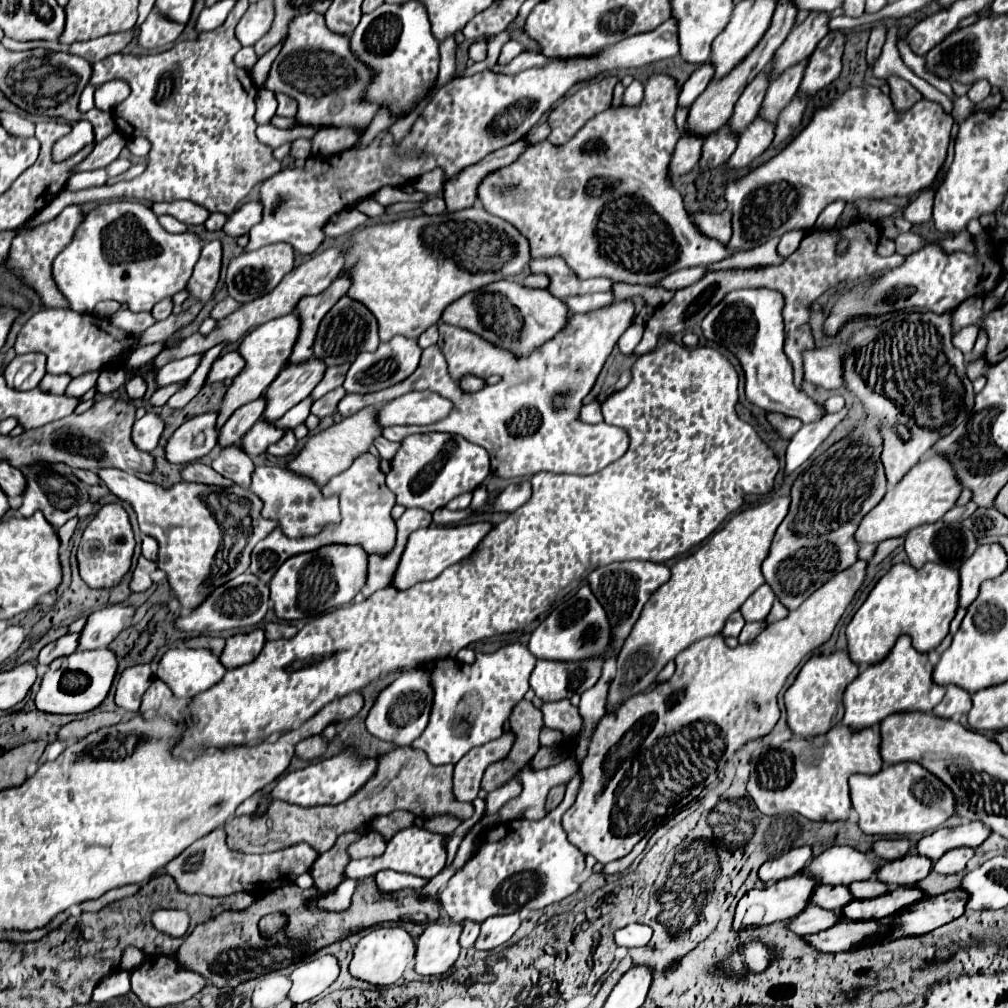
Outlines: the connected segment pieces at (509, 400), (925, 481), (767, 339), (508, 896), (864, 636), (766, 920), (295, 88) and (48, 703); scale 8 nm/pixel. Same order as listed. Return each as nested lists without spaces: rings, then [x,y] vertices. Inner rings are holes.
[[[625,299],[625,301],[613,301],[611,305],[601,307],[601,309],[595,309],[595,311],[589,311],[589,313],[571,313],[571,315],[569,315],[569,323],[567,323],[567,325],[565,325],[565,327],[563,327],[563,329],[561,329],[561,331],[559,331],[559,333],[557,333],[553,339],[549,339],[549,343],[543,343],[541,347],[537,347],[537,351],[529,353],[527,357],[517,357],[517,355],[513,355],[511,351],[497,347],[497,345],[489,343],[487,339],[481,339],[481,335],[475,335],[473,331],[467,331],[467,329],[461,329],[461,327],[457,329],[457,327],[453,327],[453,325],[439,323],[439,341],[437,341],[437,345],[439,345],[441,349],[439,349],[437,345],[427,347],[427,349],[423,351],[423,357],[421,357],[421,363],[419,363],[417,371],[415,371],[415,373],[413,373],[409,379],[405,379],[405,381],[397,383],[397,387],[389,387],[389,389],[385,389],[385,391],[377,391],[377,393],[373,393],[373,395],[345,395],[345,397],[341,399],[341,403],[339,403],[339,413],[341,413],[341,417],[349,417],[349,415],[353,415],[353,413],[357,413],[357,411],[365,409],[367,405],[375,405],[375,403],[387,403],[387,401],[391,401],[391,399],[395,399],[395,397],[399,397],[399,395],[403,395],[403,393],[407,393],[407,391],[430,390],[437,392],[443,397],[451,400],[454,403],[453,411],[451,411],[451,413],[449,413],[445,419],[441,419],[441,421],[437,421],[435,425],[429,425],[429,427],[391,427],[391,429],[385,429],[385,439],[389,439],[389,441],[397,441],[397,443],[399,443],[399,441],[403,441],[407,435],[413,435],[413,433],[429,433],[429,431],[439,431],[439,433],[453,433],[453,435],[461,435],[461,437],[465,437],[469,443],[475,443],[475,445],[479,445],[479,447],[485,447],[485,449],[487,449],[487,453],[491,455],[491,473],[493,473],[495,477],[499,477],[499,479],[511,479],[511,477],[529,477],[529,475],[539,473],[539,471],[549,471],[549,473],[573,473],[573,475],[591,475],[591,473],[597,473],[597,471],[605,469],[609,463],[617,461],[621,455],[625,455],[625,451],[627,451],[627,447],[629,447],[629,437],[627,437],[627,433],[625,433],[623,429],[613,427],[613,425],[608,425],[604,421],[597,424],[583,423],[583,421],[579,419],[579,411],[581,411],[581,405],[583,405],[585,395],[587,395],[591,389],[593,389],[593,385],[595,385],[595,381],[597,381],[597,375],[601,373],[603,363],[605,363],[605,361],[607,361],[607,357],[611,355],[611,351],[613,351],[615,343],[617,343],[617,341],[619,341],[619,337],[625,333],[625,329],[627,329],[627,327],[633,323],[633,315],[635,315],[635,303],[633,303],[631,299]],[[465,373],[473,373],[473,375],[477,375],[477,377],[481,377],[481,379],[487,379],[489,375],[501,375],[501,381],[499,381],[497,385],[483,387],[483,389],[481,389],[481,391],[477,391],[477,393],[466,393],[461,391],[459,386],[455,383],[458,383],[459,379],[461,379]]]
[[[931,451],[915,467],[911,467],[911,471],[901,479],[901,483],[897,483],[891,491],[887,491],[887,495],[881,499],[877,507],[871,509],[871,513],[865,515],[855,533],[855,539],[861,545],[881,543],[889,537],[905,535],[909,529],[919,527],[923,523],[935,523],[955,505],[961,491],[963,487],[957,475],[953,475],[949,459],[945,459],[945,455],[941,455],[939,451]]]
[[[737,289],[725,295],[701,323],[703,335],[737,355],[745,371],[745,393],[751,403],[771,413],[797,417],[803,423],[819,421],[823,411],[793,385],[793,367],[783,353],[783,295],[769,289]]]
[[[577,771],[567,783],[567,793],[561,805],[549,811],[543,819],[513,819],[487,831],[481,849],[449,879],[447,887],[437,893],[437,899],[451,923],[483,923],[493,915],[507,913],[525,915],[527,911],[557,903],[579,889],[577,877],[585,869],[585,855],[567,841],[561,825],[561,817],[575,803],[579,787],[581,773]]]
[[[909,563],[893,565],[873,587],[865,603],[853,615],[847,625],[847,653],[853,663],[875,665],[889,655],[901,635],[909,635],[913,645],[921,653],[935,649],[949,633],[949,623],[957,611],[959,571],[925,563],[921,569],[913,569]]]
[[[795,875],[795,877],[789,877],[789,879],[777,881],[777,883],[769,883],[765,889],[749,891],[737,903],[733,927],[745,929],[745,927],[755,927],[755,925],[769,925],[769,923],[783,921],[783,919],[793,919],[809,905],[809,899],[811,899],[817,885],[819,885],[819,881],[813,879],[813,877]]]
[[[307,13],[291,21],[287,41],[273,61],[265,89],[273,93],[285,93],[293,97],[299,105],[295,115],[297,125],[353,125],[357,129],[367,129],[373,115],[379,111],[377,103],[365,101],[365,87],[373,81],[373,71],[365,67],[349,51],[349,37],[337,35],[327,29],[323,15]]]
[[[111,649],[75,651],[67,657],[59,657],[49,665],[49,671],[41,681],[35,705],[39,711],[45,713],[59,713],[59,715],[89,713],[95,707],[99,707],[107,697],[115,673],[117,673],[117,657]]]

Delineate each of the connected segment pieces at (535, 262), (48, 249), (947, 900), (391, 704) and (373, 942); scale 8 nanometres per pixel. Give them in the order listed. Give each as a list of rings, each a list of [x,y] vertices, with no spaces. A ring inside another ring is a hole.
[[[549,257],[549,259],[531,259],[529,263],[531,273],[547,273],[551,277],[549,291],[563,299],[567,295],[583,295],[583,293],[597,293],[597,291],[611,291],[611,281],[605,277],[595,277],[595,279],[577,279],[573,271],[565,265],[563,259]]]
[[[71,205],[57,219],[53,219],[53,221],[49,221],[45,225],[39,225],[35,229],[29,229],[29,231],[21,231],[11,243],[9,259],[5,261],[3,267],[11,269],[21,279],[25,279],[31,287],[35,287],[35,291],[41,295],[41,299],[43,299],[43,303],[47,307],[67,307],[67,301],[59,293],[59,289],[57,289],[57,285],[55,285],[55,281],[51,277],[51,263],[67,247],[67,243],[73,239],[73,233],[81,225],[81,221],[83,221],[81,207]]]
[[[953,889],[923,899],[893,917],[893,931],[887,935],[887,941],[899,939],[903,935],[923,935],[945,923],[951,923],[963,915],[967,901],[969,893],[963,889]]]
[[[425,669],[407,671],[397,681],[393,681],[385,691],[381,691],[381,695],[377,697],[365,721],[367,731],[373,737],[387,743],[411,745],[427,727],[431,705],[433,705],[433,689],[431,689],[429,673]]]
[[[377,927],[365,937],[359,939],[359,943],[353,949],[353,959],[349,963],[349,973],[355,979],[367,981],[371,985],[387,987],[393,985],[407,967],[411,967],[415,961],[415,943],[411,935],[401,927]]]

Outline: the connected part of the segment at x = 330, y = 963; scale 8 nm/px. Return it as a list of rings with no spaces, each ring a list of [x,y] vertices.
[[[323,955],[319,959],[313,959],[309,963],[299,965],[291,975],[291,989],[287,999],[297,1005],[303,1001],[309,1001],[323,993],[339,975],[339,965],[333,955]]]

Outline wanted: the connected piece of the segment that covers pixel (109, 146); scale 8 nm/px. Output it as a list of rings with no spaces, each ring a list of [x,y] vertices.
[[[117,131],[111,133],[107,139],[103,139],[101,143],[95,143],[95,149],[93,153],[77,165],[75,171],[91,171],[91,169],[99,169],[99,167],[105,167],[109,165],[111,161],[115,161],[121,153],[121,149],[125,147],[125,137],[119,135]]]

